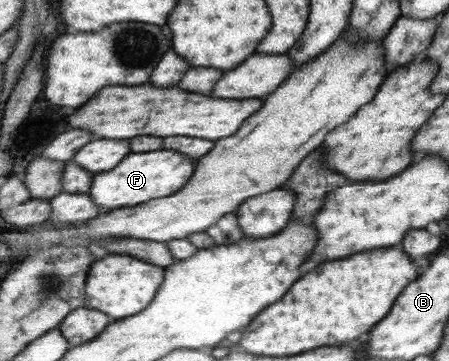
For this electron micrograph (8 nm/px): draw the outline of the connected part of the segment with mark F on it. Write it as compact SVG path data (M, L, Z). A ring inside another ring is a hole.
M156 150L156 152L136 152L130 154L118 168L110 172L100 172L92 180L90 196L98 200L98 206L104 212L116 210L116 208L126 208L126 206L138 206L144 204L152 198L162 198L170 196L178 190L184 188L186 182L194 174L194 160L188 156L174 152L174 150Z

